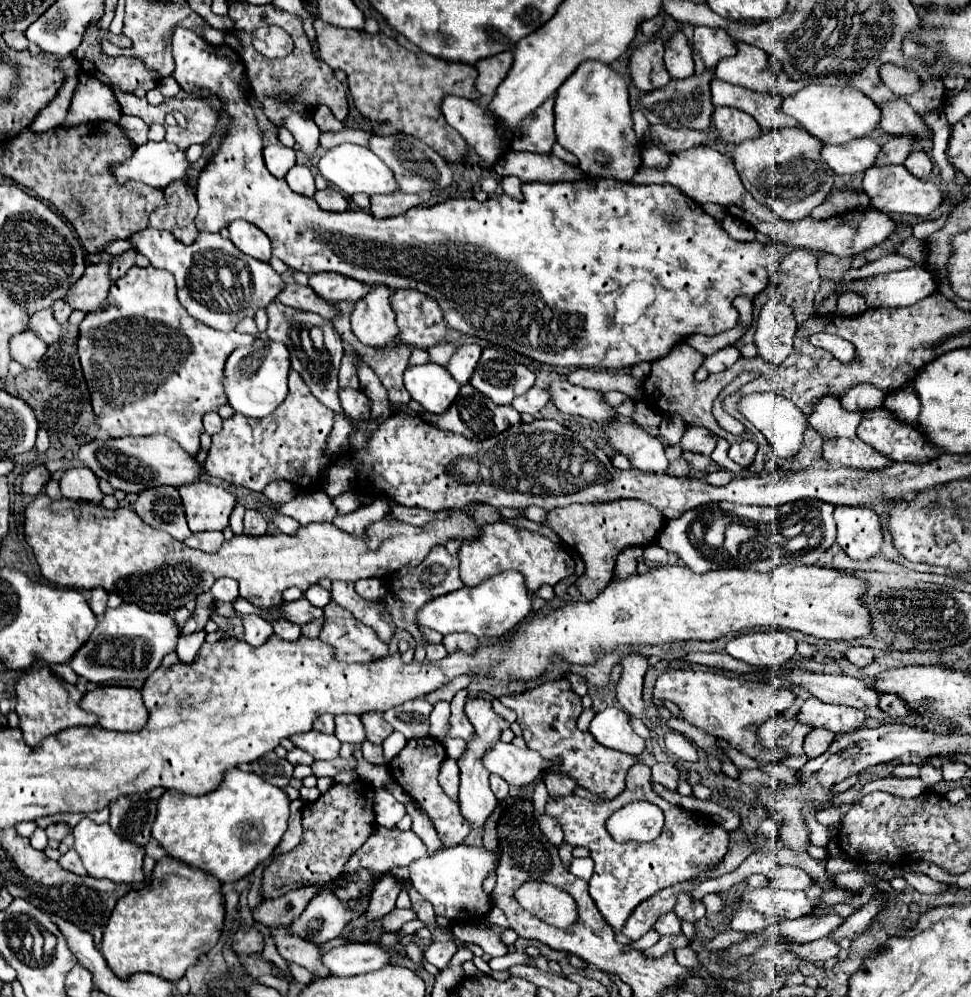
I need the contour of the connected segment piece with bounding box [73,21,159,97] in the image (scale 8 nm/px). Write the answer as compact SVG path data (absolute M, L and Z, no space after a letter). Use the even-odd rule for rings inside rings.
M99 21L91 23L91 27L87 27L87 31L85 31L85 35L83 35L81 47L73 53L73 57L75 57L77 63L79 63L79 67L81 67L87 75L99 79L101 83L109 85L111 89L121 89L121 91L133 93L133 95L137 95L137 97L145 97L147 91L151 91L151 89L157 87L159 77L155 75L155 71L149 71L149 67L143 67L143 63L139 63L139 59L135 59L135 57L109 57L109 55L101 53L101 45L99 45L99 39L101 39L101 37L107 37L107 39L111 39L113 43L117 43L117 45L121 45L121 47L131 47L131 39L129 39L129 37L125 37L125 35L113 35L113 33L107 31L107 29L101 29L101 27L99 27Z

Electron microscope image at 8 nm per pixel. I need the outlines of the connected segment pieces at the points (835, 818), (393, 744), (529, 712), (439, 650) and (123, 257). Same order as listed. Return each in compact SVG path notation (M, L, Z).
M831 807L831 809L821 809L821 811L817 811L817 821L821 823L821 825L839 825L841 823L841 819L843 819L843 813L841 813L841 809L839 807Z
M395 731L391 737L387 737L387 739L383 741L383 749L385 749L385 765L391 763L391 759L395 759L395 755L405 747L405 743L407 743L407 739L405 739L403 735L399 735L397 731Z
M567 679L549 681L535 689L525 691L521 697L501 697L499 699L505 707L513 709L517 713L517 721L523 727L523 739L529 749L539 751L543 759L561 757L561 765L545 769L540 776L556 771L567 774L577 783L593 793L599 793L603 799L613 799L625 789L625 775L633 763L637 763L637 757L623 755L619 751L611 751L595 741L591 733L583 733L577 729L577 719L583 711L581 697L573 693Z
M423 641L423 645L425 645L425 651L427 651L427 659L431 659L431 661L443 659L447 655L443 645L435 645L435 643L429 643L429 641Z
M129 249L129 251L113 257L113 259L111 259L111 271L109 271L111 279L123 277L125 271L135 265L135 255L137 255L137 251L135 251L135 249Z

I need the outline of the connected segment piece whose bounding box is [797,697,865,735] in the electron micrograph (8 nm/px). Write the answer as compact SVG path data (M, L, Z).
M813 697L803 703L797 717L803 723L811 723L813 729L825 727L837 735L839 733L851 733L851 731L859 729L865 721L865 715L857 709L829 705L829 703L823 703L819 699L813 699Z

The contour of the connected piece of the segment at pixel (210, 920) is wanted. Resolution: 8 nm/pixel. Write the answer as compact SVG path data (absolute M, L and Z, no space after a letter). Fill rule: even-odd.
M173 857L159 859L153 871L155 871L153 883L149 887L129 891L115 905L115 909L109 917L109 923L103 931L101 953L103 953L109 969L117 977L129 977L133 973L147 971L147 973L159 975L163 979L177 981L185 975L187 967L195 965L197 959L201 955L209 953L219 941L219 935L223 929L223 917L225 917L221 881L209 873L191 869L189 865L185 865Z

